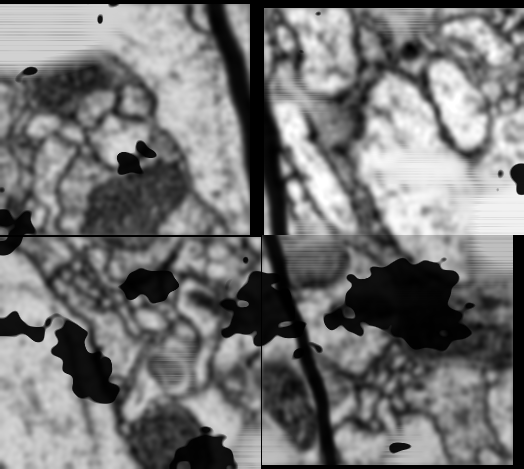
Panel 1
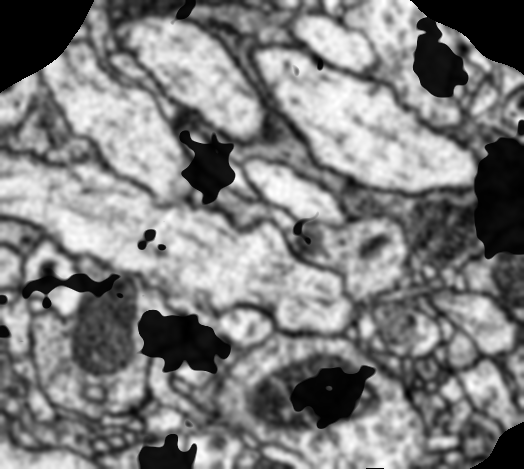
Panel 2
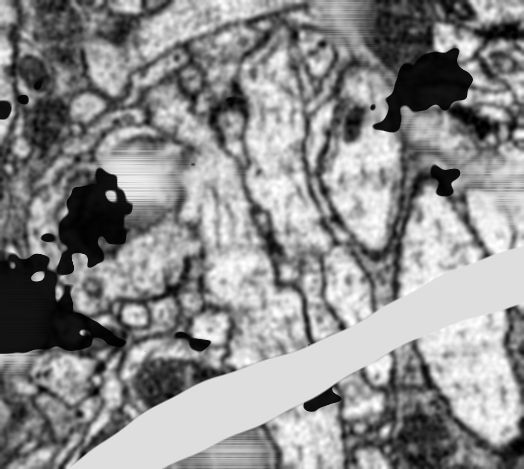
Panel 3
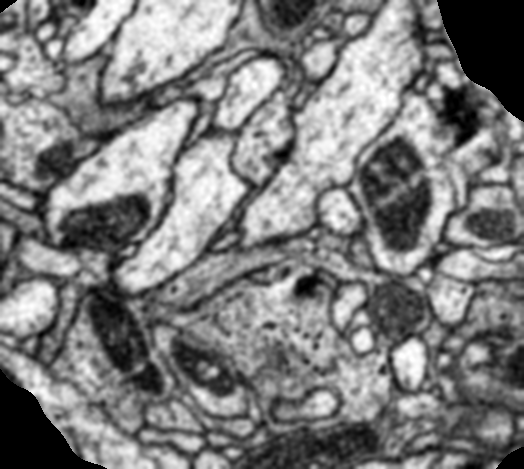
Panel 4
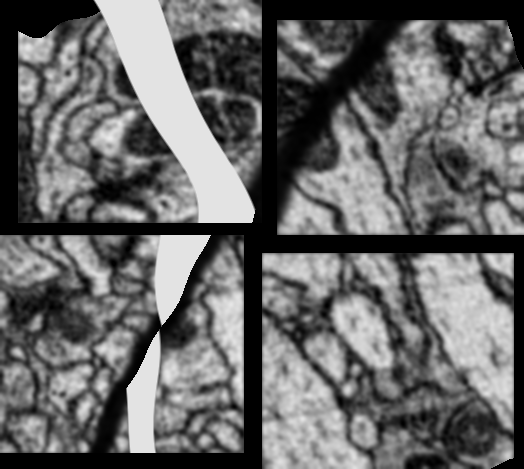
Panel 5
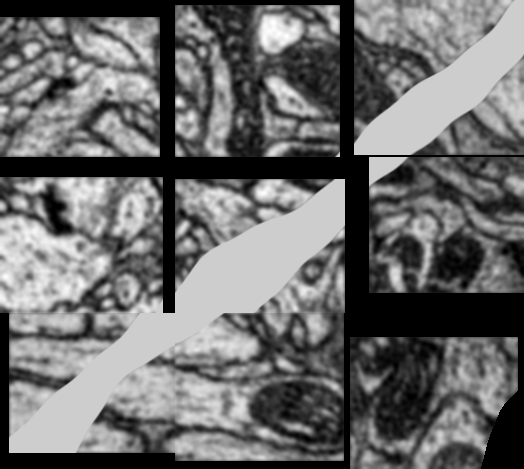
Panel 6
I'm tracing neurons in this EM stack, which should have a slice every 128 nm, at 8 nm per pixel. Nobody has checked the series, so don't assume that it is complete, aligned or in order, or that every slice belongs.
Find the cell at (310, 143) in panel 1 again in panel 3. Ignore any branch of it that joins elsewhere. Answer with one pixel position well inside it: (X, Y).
(348, 291)

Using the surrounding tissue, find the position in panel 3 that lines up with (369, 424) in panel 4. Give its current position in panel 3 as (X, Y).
(23, 247)

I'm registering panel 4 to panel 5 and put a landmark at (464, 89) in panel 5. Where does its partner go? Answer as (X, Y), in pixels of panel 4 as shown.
(11, 94)

